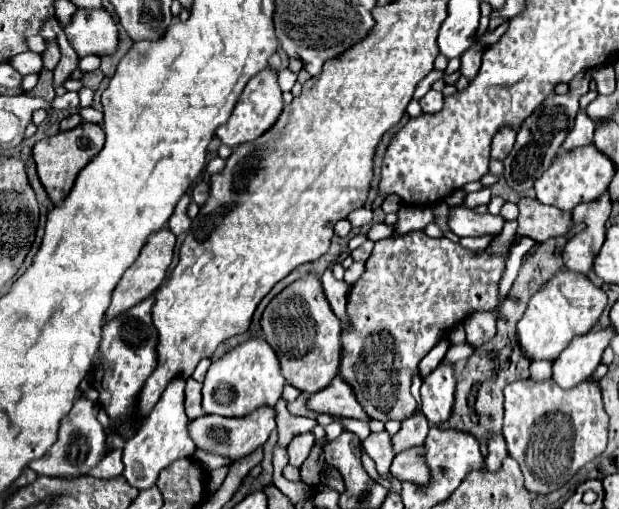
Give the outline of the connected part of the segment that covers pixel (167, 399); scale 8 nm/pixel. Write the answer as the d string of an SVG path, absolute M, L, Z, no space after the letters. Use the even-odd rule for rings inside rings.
M176 378L170 382L170 386L164 390L158 404L152 408L148 418L142 422L138 432L126 440L122 450L122 462L124 462L124 478L130 482L130 486L138 490L146 490L156 484L158 474L176 462L178 458L190 456L190 452L196 450L190 434L188 434L188 418L184 414L184 386L186 382L182 378Z

